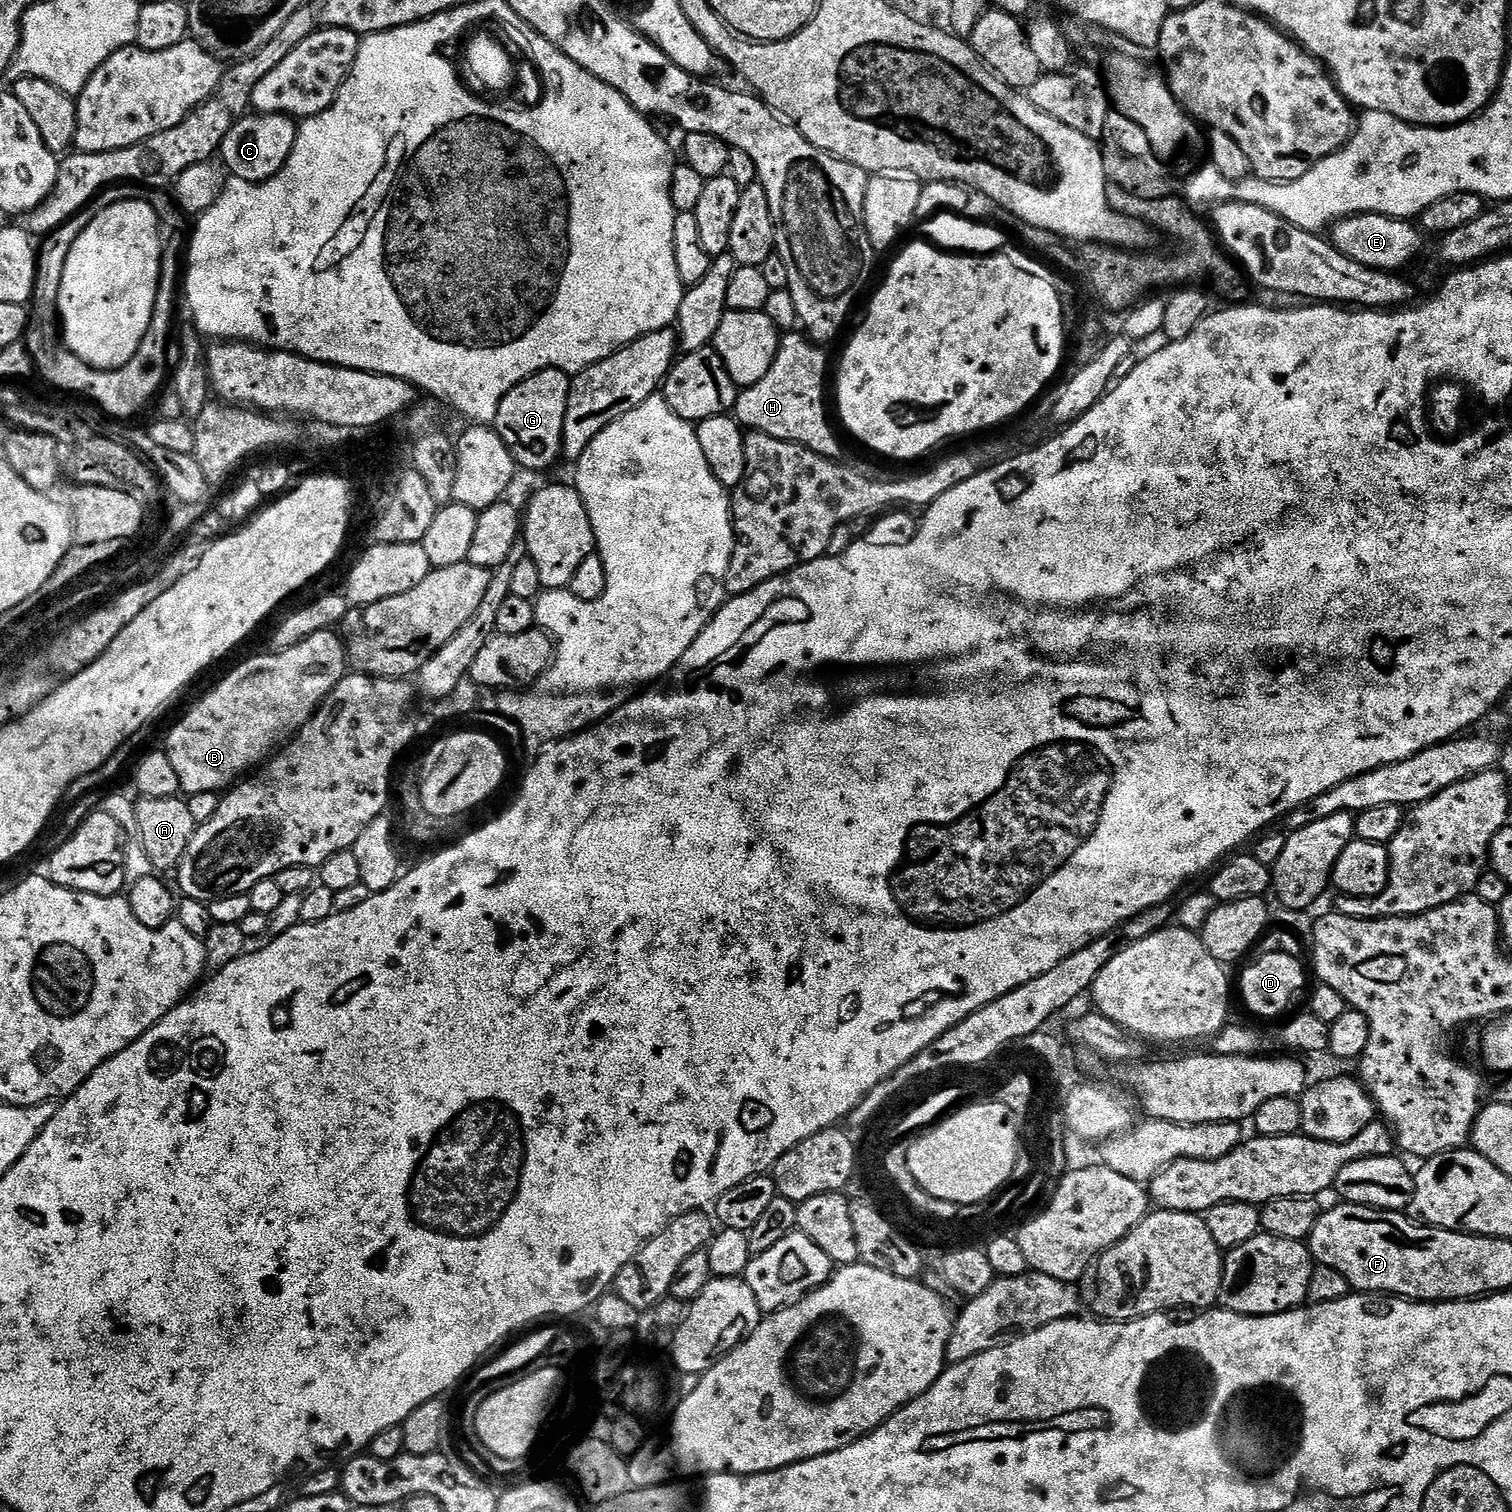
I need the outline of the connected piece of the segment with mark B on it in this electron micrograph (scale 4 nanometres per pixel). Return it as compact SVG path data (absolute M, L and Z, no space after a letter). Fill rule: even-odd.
M329 630L311 634L296 646L290 646L289 649L280 651L269 651L269 656L252 656L249 660L244 660L213 692L208 692L176 725L172 728L172 733L168 736L168 745L166 751L170 758L170 766L174 766L174 771L178 773L180 779L180 792L193 796L194 794L206 794L207 792L223 793L225 790L233 787L241 778L247 777L257 766L263 765L281 746L288 743L293 736L299 732L302 726L310 722L310 718L320 709L320 704L342 682L342 678L349 671L348 652L344 649L343 639L335 631Z

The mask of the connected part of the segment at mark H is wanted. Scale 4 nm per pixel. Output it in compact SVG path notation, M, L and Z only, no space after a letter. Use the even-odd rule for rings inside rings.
M793 330L781 335L780 349L770 370L766 370L766 378L737 395L734 419L745 429L801 444L827 460L839 461L840 440L824 413L824 375L828 372L828 356L823 347L817 346L807 335L800 333L799 336L798 333Z

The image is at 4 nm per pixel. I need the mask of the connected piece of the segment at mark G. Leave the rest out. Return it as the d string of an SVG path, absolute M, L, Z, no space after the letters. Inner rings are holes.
M547 368L518 382L518 386L511 388L502 398L494 427L521 469L544 472L556 459L561 459L564 447L562 430L571 385L569 373Z

